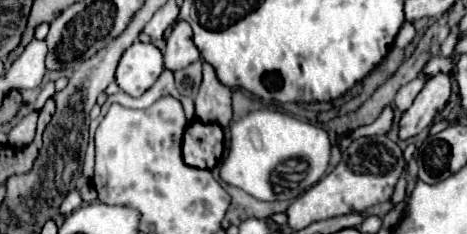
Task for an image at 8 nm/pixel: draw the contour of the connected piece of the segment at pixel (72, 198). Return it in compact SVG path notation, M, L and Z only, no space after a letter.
M74 189L66 195L60 208L59 213L65 215L67 212L73 212L79 208L82 203L79 189Z

